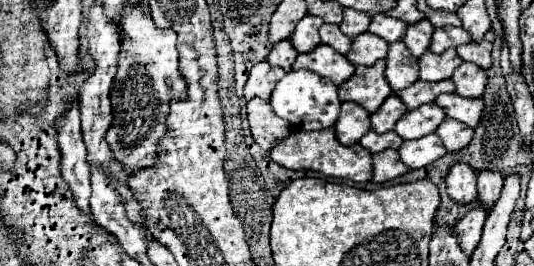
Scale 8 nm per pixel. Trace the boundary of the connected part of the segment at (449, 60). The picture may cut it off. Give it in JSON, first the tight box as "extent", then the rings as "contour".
{"extent":[420,49,464,83],"contour":[[[448,49],[448,51],[444,51],[442,55],[436,55],[436,53],[428,51],[428,53],[424,53],[424,55],[420,57],[420,79],[422,79],[422,81],[430,81],[430,83],[450,79],[452,73],[454,73],[462,63],[464,63],[464,61],[458,57],[456,49]]]}

